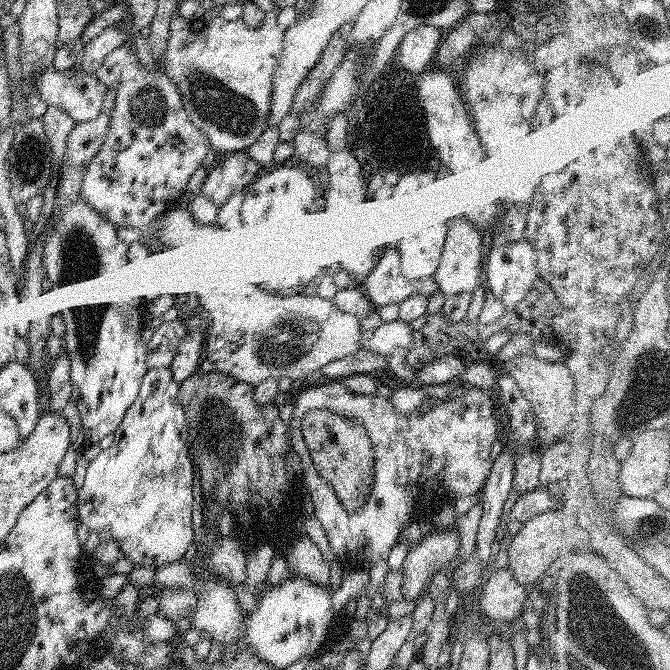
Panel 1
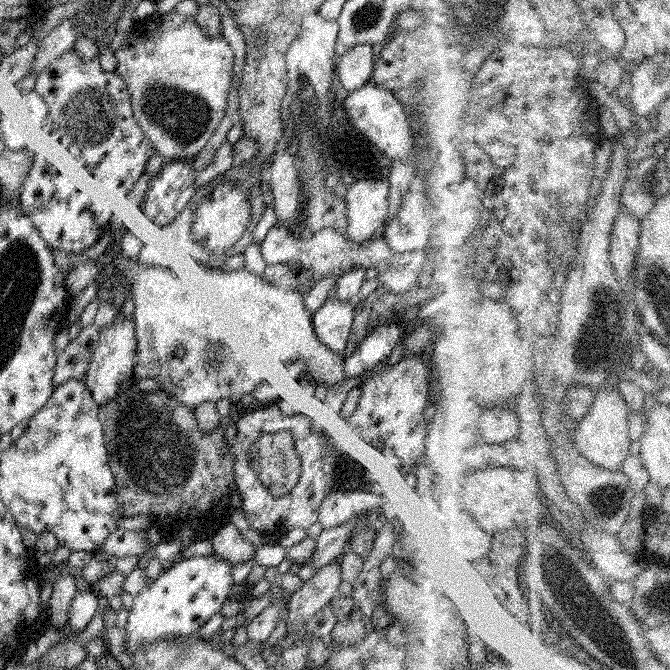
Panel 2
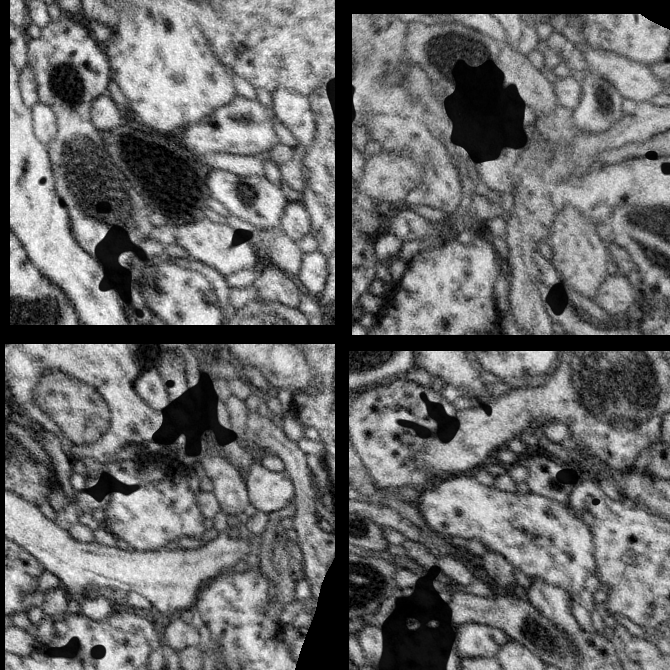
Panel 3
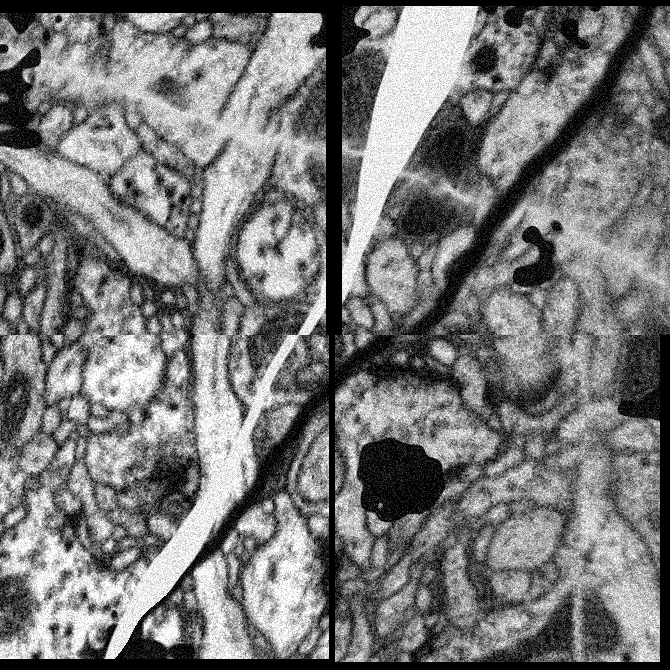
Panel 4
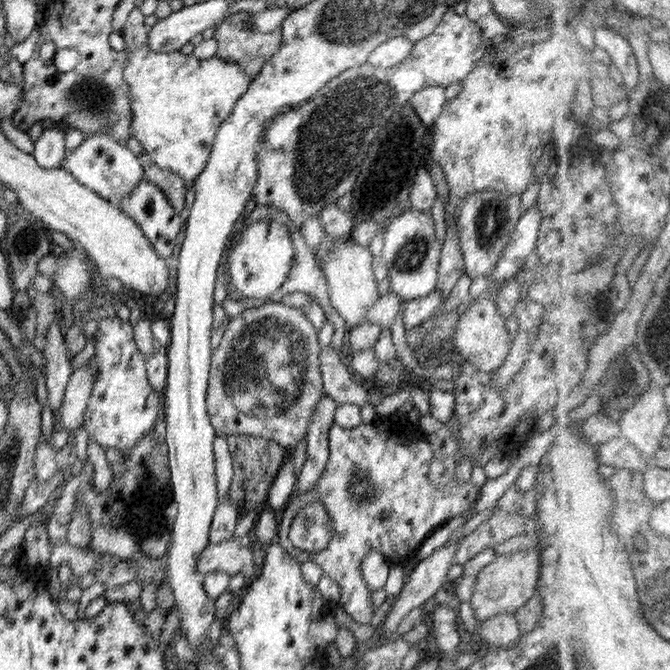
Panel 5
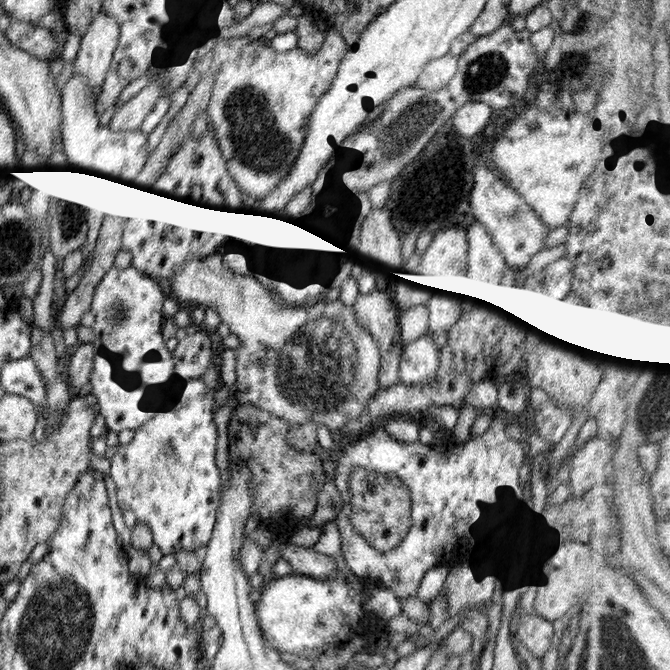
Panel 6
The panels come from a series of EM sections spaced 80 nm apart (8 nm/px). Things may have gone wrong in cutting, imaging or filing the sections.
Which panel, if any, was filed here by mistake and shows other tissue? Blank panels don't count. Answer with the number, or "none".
none

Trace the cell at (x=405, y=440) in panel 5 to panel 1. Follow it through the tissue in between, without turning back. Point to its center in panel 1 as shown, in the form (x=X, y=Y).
(x=420, y=460)

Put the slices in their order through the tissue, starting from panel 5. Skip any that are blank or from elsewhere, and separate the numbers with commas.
5, 4, 3, 6, 1, 2

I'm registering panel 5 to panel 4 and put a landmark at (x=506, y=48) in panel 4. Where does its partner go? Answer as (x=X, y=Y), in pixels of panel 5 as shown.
(x=455, y=48)

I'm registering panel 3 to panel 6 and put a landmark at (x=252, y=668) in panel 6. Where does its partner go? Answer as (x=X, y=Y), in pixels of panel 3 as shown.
(x=173, y=575)

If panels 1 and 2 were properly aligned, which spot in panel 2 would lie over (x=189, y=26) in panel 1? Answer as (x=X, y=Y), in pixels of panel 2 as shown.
(x=132, y=26)

